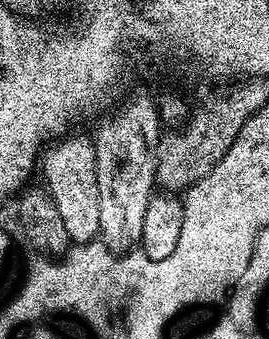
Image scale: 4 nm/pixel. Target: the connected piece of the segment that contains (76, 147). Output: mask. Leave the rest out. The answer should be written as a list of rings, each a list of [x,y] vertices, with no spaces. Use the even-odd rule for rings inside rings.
[[[63,135],[41,153],[40,172],[42,168],[42,176],[47,180],[45,183],[48,185],[49,194],[55,200],[63,230],[66,231],[66,240],[74,244],[88,244],[99,239],[101,230],[95,141],[90,136],[74,135]]]

